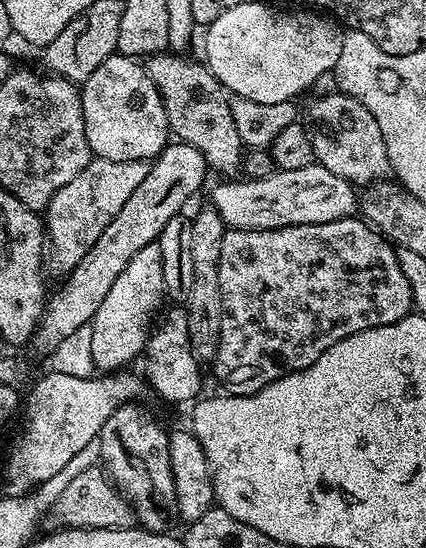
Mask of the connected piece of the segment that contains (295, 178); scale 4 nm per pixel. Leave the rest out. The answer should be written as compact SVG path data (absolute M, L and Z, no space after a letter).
M317 163L309 167L297 167L297 171L288 169L274 171L267 178L227 179L219 184L223 185L217 186L212 191L210 204L219 212L228 229L280 229L290 225L329 223L350 217L357 209L356 186L341 179L341 175L333 175L333 171L325 171L325 167Z

